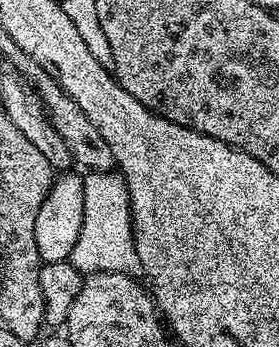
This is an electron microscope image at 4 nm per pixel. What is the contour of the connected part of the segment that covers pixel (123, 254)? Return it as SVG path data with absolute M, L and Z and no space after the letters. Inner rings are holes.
M88 172L83 175L84 180L84 199L82 200L82 230L78 232L68 261L72 263L75 270L79 270L81 275L87 276L90 274L97 274L105 270L106 272L118 272L125 274L131 278L139 279L143 275L144 269L138 260L138 252L136 251L136 242L132 239L132 209L130 208L130 196L128 195L128 186L124 183L124 176L119 172Z

